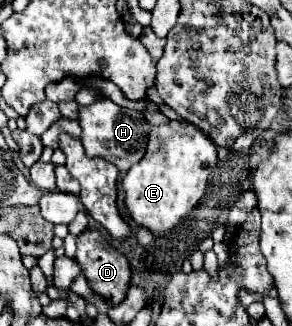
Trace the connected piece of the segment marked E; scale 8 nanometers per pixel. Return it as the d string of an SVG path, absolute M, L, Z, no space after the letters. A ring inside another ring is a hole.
M169 120L149 130L147 152L123 178L125 206L131 218L153 234L169 232L203 198L209 174L217 164L217 146L193 124Z

